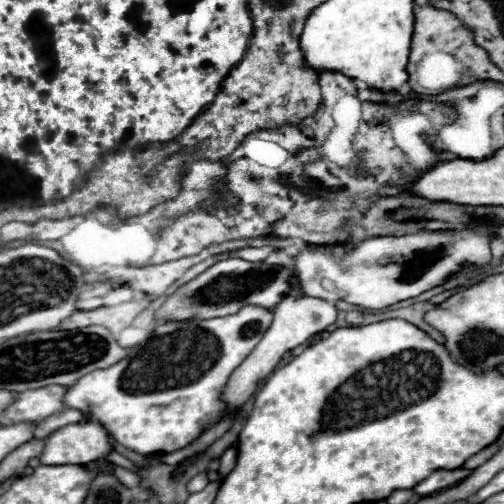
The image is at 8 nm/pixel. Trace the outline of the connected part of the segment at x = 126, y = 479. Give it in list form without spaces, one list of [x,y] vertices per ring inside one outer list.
[[[111,465],[112,471],[115,476],[126,486],[133,487],[140,483],[141,477],[135,474],[134,472],[130,472],[120,466]]]

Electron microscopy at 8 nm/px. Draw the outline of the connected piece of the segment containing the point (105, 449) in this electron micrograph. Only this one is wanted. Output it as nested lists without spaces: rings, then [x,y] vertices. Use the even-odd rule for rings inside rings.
[[[88,420],[86,424],[68,424],[54,430],[46,440],[40,464],[88,464],[108,456],[110,452],[112,444],[108,430],[100,422]]]

